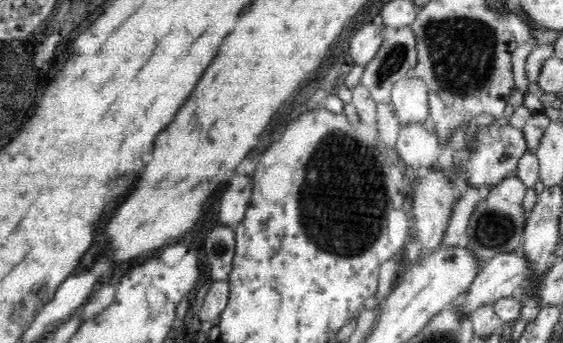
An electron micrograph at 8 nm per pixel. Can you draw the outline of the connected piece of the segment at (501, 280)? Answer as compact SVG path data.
M516 251L503 253L485 261L469 289L454 303L459 316L471 315L478 307L497 299L515 296L516 290L531 277L527 259Z

